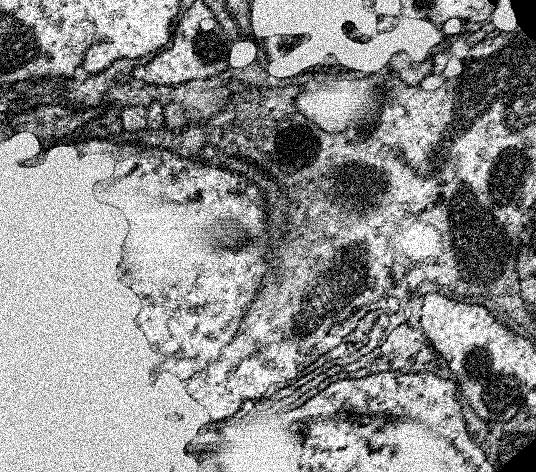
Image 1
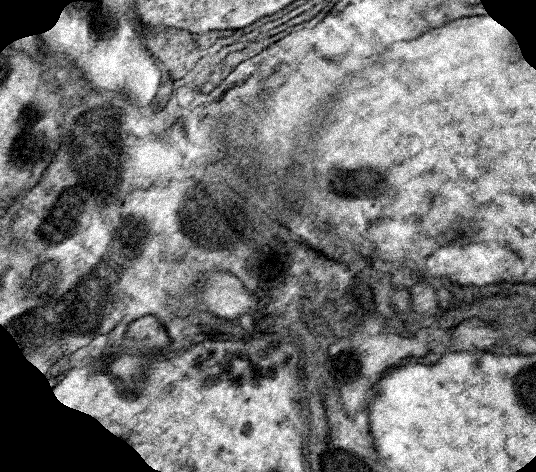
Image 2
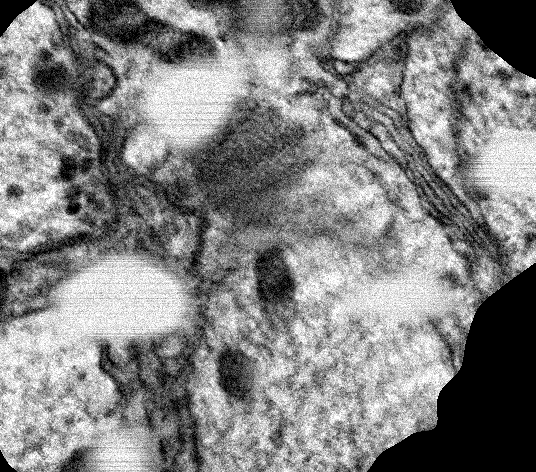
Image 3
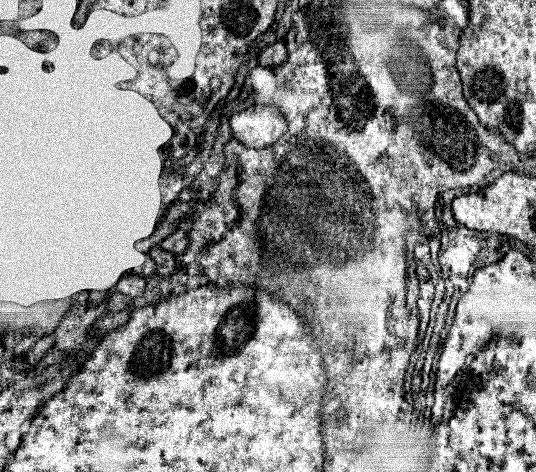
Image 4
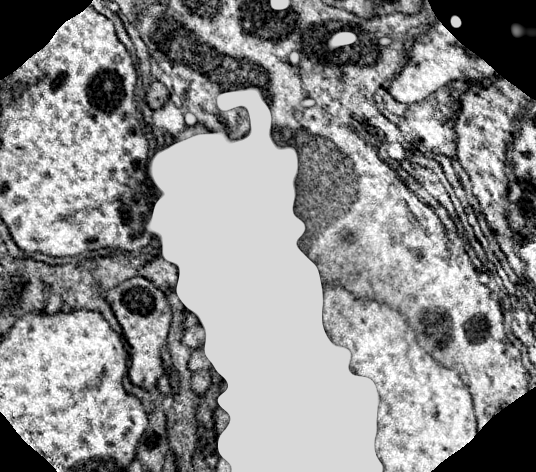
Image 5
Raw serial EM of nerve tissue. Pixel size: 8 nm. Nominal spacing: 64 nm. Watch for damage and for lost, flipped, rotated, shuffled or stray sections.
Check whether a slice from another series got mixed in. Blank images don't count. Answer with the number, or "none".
none

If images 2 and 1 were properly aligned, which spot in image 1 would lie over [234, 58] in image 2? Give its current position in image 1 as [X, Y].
[345, 349]

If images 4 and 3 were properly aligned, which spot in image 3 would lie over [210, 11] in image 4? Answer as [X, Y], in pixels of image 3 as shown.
[30, 97]

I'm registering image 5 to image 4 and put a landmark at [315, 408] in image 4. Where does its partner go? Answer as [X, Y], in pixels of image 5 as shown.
[416, 336]

